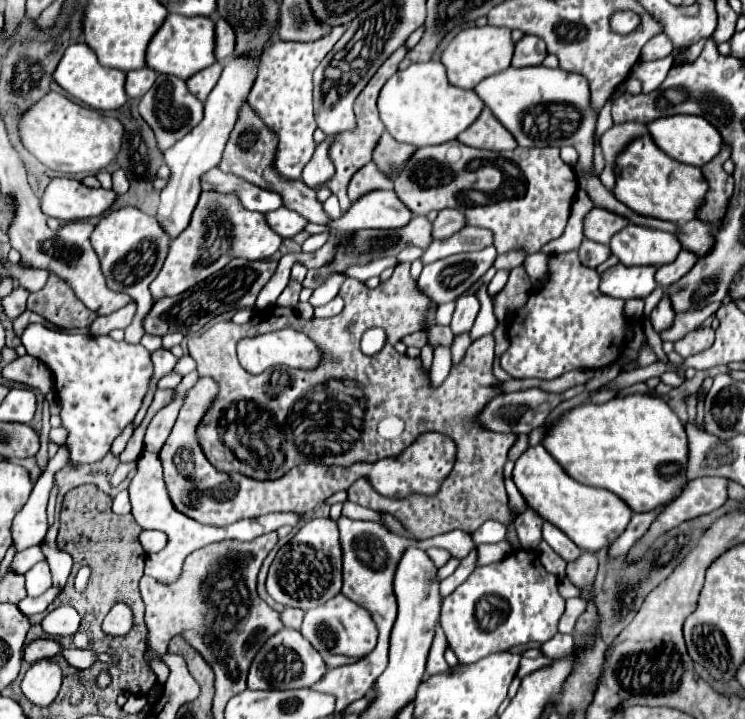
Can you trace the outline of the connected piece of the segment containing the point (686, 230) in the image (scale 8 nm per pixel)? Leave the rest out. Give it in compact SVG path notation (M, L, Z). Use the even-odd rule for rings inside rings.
M700 219L684 223L678 239L682 241L684 249L694 251L698 257L704 257L704 253L708 253L712 249L712 243L714 243L712 231Z

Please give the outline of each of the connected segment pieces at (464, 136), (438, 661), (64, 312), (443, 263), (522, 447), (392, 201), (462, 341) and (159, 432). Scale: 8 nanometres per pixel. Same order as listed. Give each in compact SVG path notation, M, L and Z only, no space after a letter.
M484 109L478 121L458 137L464 145L472 145L476 149L488 149L488 151L506 151L506 149L516 149L516 139L496 117L492 117L490 109Z
M438 627L436 629L436 637L430 649L430 657L428 657L428 665L426 665L426 675L438 675L444 673L448 669L448 663L444 659L444 651L446 651L448 643L446 643L446 635L444 631Z
M48 273L48 281L40 291L30 293L26 305L62 329L88 327L98 317L98 313L88 311L88 307L76 299L70 285L54 273Z
M496 247L480 249L474 253L458 253L440 259L422 269L418 287L436 305L452 301L456 295L470 289L494 263Z
M520 435L520 437L516 439L516 443L512 445L512 449L510 449L510 453L508 453L508 459L510 459L510 461L516 461L526 449L528 449L528 435Z
M374 189L374 193L366 193L358 197L356 203L348 207L348 211L331 221L328 227L336 231L356 231L356 229L398 229L404 227L412 219L412 213L404 203L396 197L394 191Z
M462 333L460 337L454 337L454 341L452 341L452 363L458 363L462 357L464 357L464 353L466 353L466 349L470 347L470 343L472 343L472 339L470 339L470 333Z
M196 371L188 373L188 375L180 381L180 385L174 389L174 399L154 415L154 419L152 419L150 425L148 425L146 437L144 437L144 449L154 451L154 453L158 453L158 451L162 449L162 445L164 445L166 437L170 435L170 429L172 429L176 417L178 417L178 409L182 407L182 401L184 401L184 397L186 397L188 389L194 387L196 381L198 381Z

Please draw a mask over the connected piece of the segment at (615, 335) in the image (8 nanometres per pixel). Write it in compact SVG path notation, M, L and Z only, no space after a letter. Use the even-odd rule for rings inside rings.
M562 253L550 257L550 277L542 287L534 289L530 293L528 303L516 311L508 319L508 337L510 337L510 349L502 355L502 369L508 371L516 379L536 377L536 379L556 379L568 371L574 369L602 369L610 363L614 363L626 345L626 327L628 319L624 317L624 301L616 297L608 297L600 293L598 289L600 277L596 269L586 267L580 263L578 253Z

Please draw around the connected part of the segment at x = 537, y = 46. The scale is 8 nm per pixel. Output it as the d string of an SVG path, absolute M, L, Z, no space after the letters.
M524 35L522 41L514 45L514 57L512 65L514 67L528 67L528 65L542 65L544 57L548 55L546 45L540 37L536 35Z

